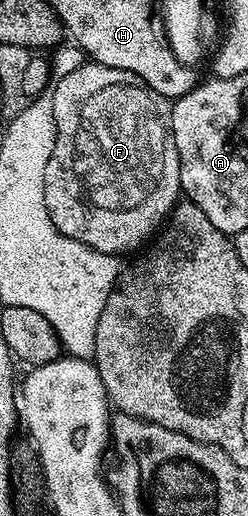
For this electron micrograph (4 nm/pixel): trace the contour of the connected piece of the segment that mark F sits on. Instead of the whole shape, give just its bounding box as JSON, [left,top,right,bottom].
[44,62,182,254]

